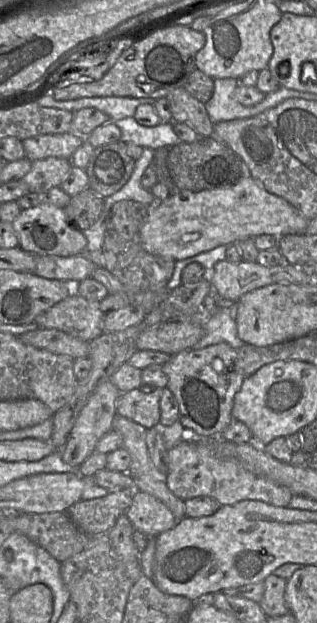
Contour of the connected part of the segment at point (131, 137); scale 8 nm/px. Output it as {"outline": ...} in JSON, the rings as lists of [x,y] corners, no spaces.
{"outline":[[[133,117],[114,121],[121,130],[121,142],[133,143],[142,148],[156,151],[162,147],[173,147],[181,141],[176,135],[172,123],[160,123],[155,127],[140,125]]]}

